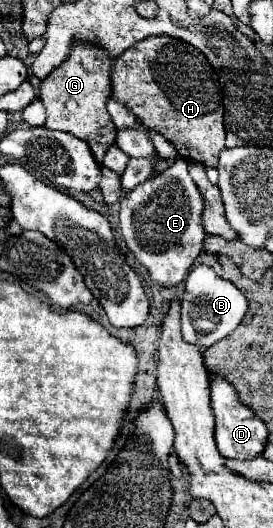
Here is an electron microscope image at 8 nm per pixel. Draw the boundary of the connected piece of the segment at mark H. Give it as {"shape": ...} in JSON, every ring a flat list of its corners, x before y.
{"shape":[[166,35,146,37,116,59,110,81,112,97,124,103,144,127,170,139,188,161,218,167,226,133,222,89,212,65,196,47]]}

